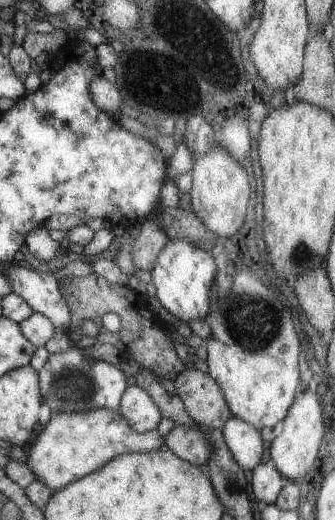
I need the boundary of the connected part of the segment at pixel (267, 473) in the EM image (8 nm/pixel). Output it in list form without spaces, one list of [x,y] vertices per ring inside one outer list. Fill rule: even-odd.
[[[258,462],[258,465],[255,465],[251,470],[252,493],[258,501],[264,501],[266,504],[274,504],[274,500],[286,482],[286,479],[270,462]]]

